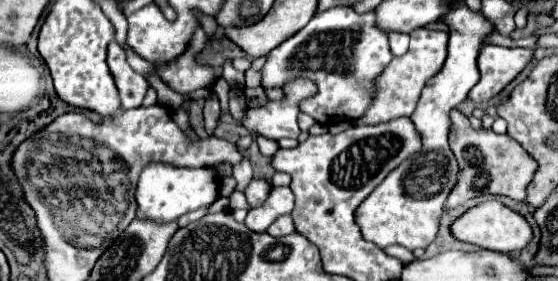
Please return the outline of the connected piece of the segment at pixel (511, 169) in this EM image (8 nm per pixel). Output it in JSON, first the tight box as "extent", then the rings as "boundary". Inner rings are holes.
{"extent":[446,110,536,208],"boundary":[[[452,110],[448,144],[450,144],[452,154],[458,160],[460,178],[446,200],[446,208],[454,208],[454,206],[474,198],[474,192],[476,194],[480,194],[480,192],[504,194],[518,202],[522,202],[526,198],[528,182],[532,182],[532,174],[536,172],[536,160],[530,158],[528,154],[524,154],[524,148],[516,140],[512,140],[506,134],[496,134],[492,130],[474,130],[462,112]],[[494,186],[500,186],[500,190],[494,190]]]}

